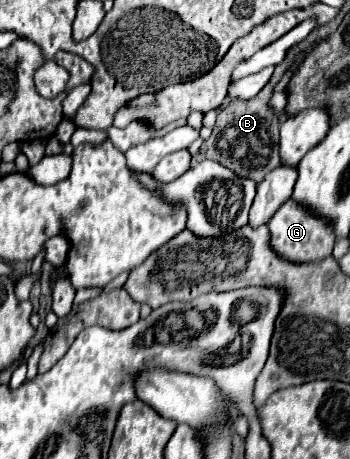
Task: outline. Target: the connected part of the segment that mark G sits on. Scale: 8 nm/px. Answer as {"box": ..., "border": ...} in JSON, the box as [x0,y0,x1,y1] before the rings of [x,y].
{"box":[268,200,334,262],"border":[[[286,200],[278,212],[272,216],[272,220],[268,222],[268,230],[270,230],[270,244],[276,250],[276,254],[280,254],[286,260],[292,262],[320,262],[328,256],[332,256],[332,248],[334,248],[334,228],[332,224],[322,218],[312,214],[306,206],[294,202],[294,200]]]}

